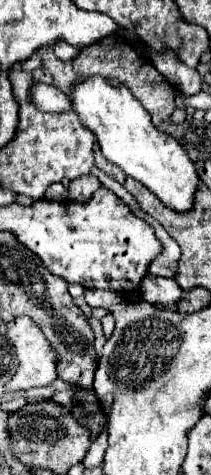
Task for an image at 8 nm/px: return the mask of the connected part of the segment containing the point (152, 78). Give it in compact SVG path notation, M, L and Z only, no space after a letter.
M105 38L99 44L93 44L91 48L81 48L79 54L73 60L73 68L77 74L77 80L85 80L91 76L105 76L105 78L115 78L123 86L127 86L133 96L145 106L145 110L151 114L153 122L163 122L171 116L175 110L175 98L177 98L177 88L173 88L145 58L141 58L127 42L119 38Z

